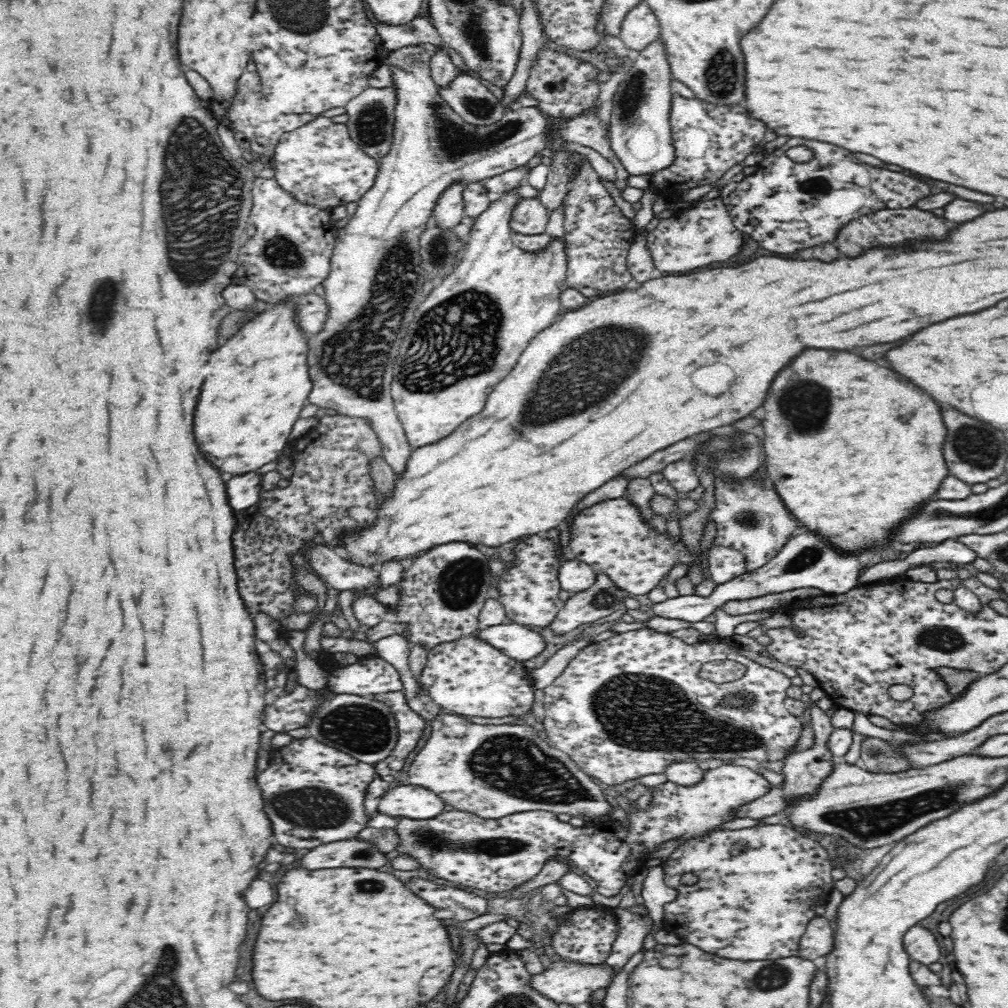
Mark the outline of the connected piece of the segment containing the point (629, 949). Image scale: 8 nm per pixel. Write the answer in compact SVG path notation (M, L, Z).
M618 906L615 908L619 926L619 935L611 948L606 965L612 967L614 974L620 972L623 966L636 954L646 938L646 934L652 931L652 919L634 915L626 909Z

